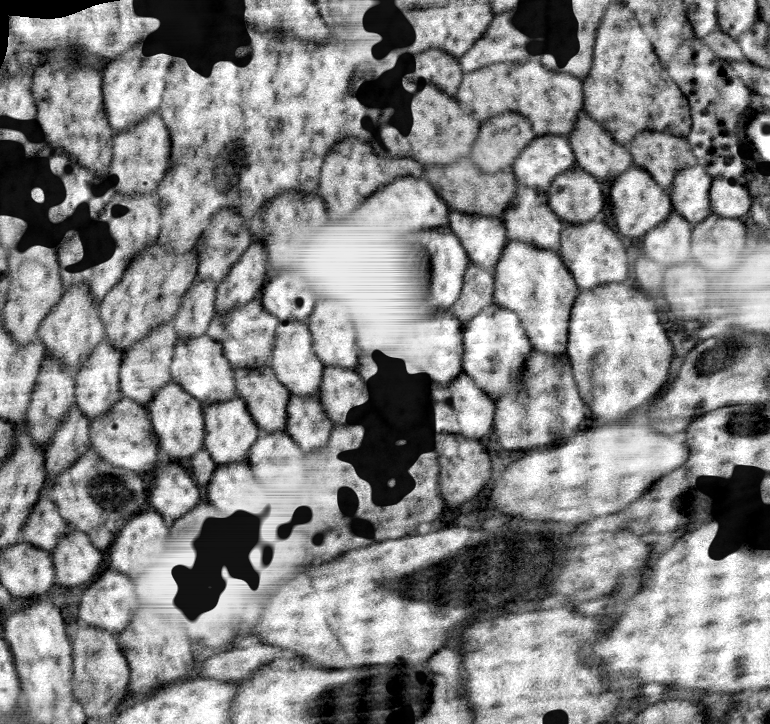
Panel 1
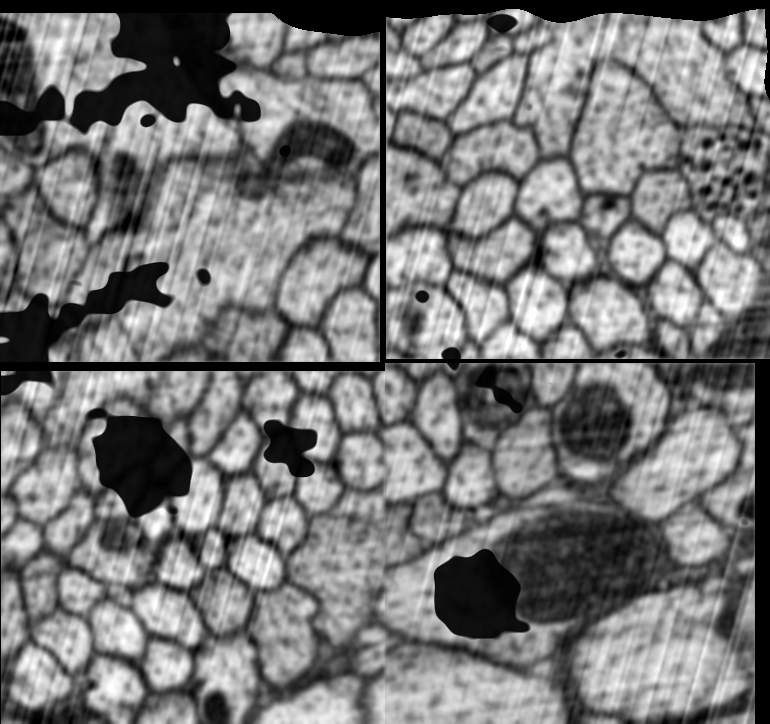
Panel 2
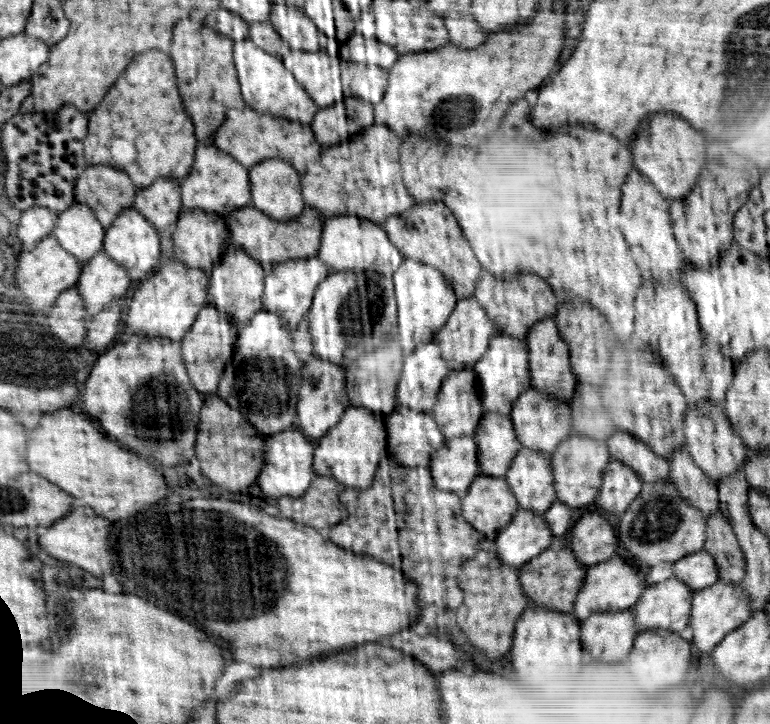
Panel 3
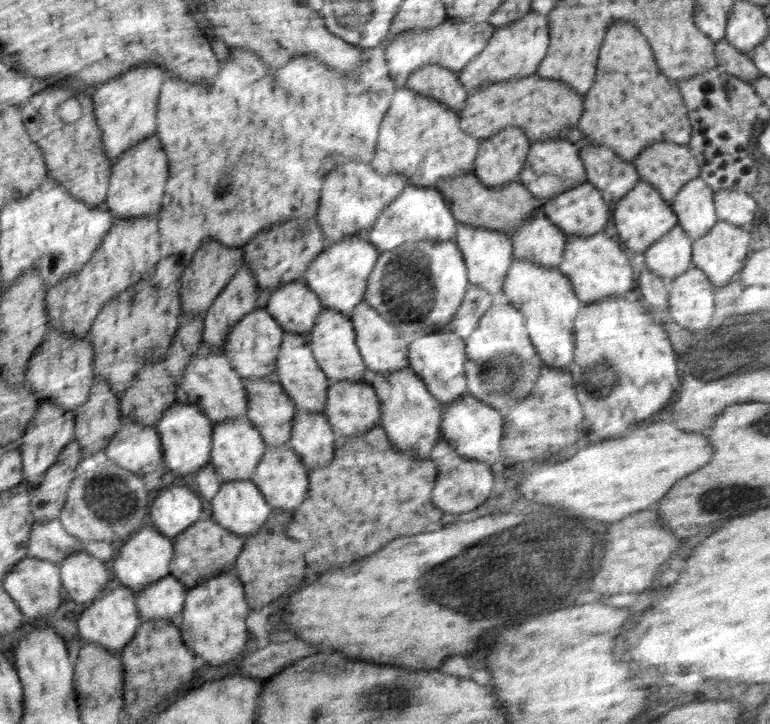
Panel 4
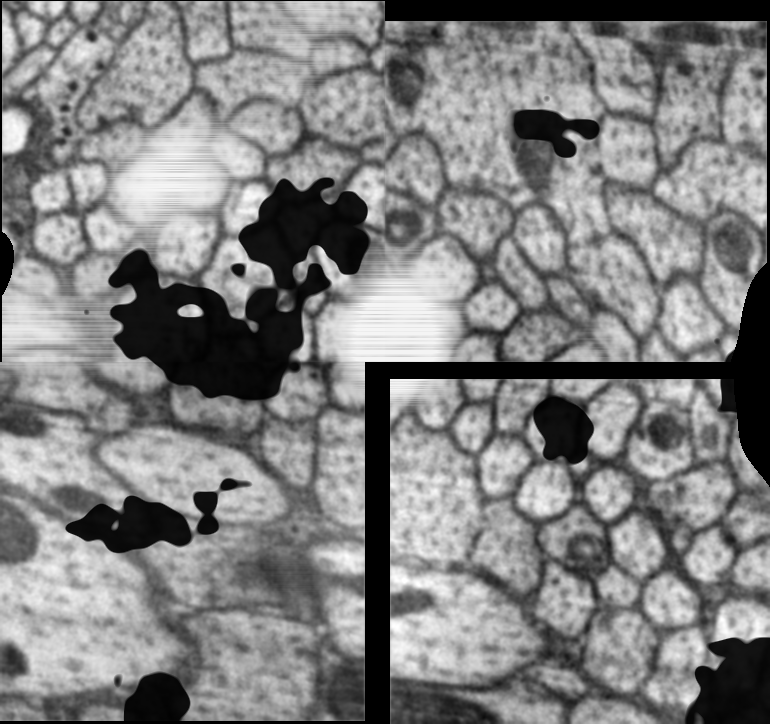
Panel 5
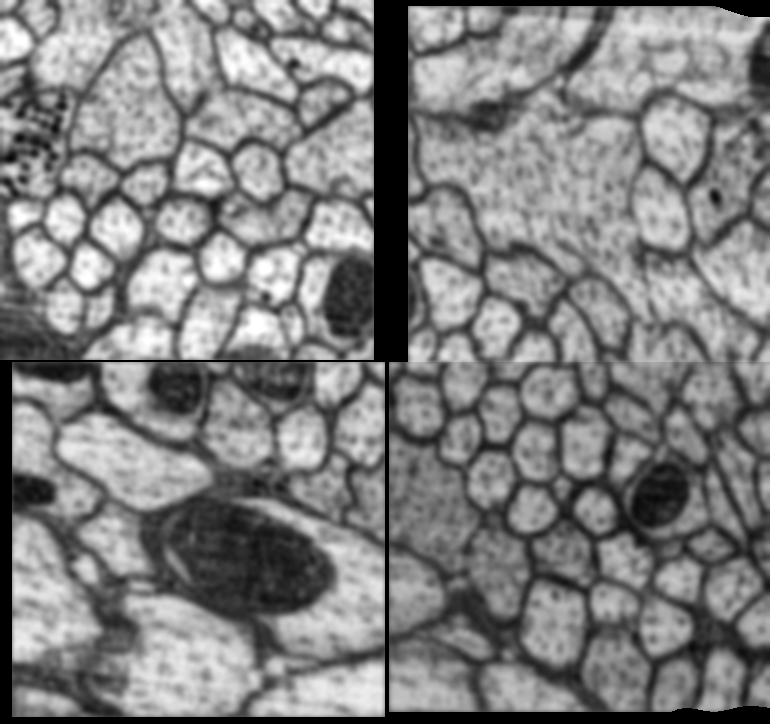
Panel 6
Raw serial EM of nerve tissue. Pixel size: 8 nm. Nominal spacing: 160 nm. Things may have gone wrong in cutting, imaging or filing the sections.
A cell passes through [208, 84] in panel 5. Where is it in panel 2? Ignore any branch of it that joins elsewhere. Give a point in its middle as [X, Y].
[501, 147]

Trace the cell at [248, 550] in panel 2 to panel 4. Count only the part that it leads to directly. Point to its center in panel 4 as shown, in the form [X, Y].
[238, 506]

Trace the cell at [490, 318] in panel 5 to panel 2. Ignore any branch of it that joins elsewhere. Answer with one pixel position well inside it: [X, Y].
[304, 357]

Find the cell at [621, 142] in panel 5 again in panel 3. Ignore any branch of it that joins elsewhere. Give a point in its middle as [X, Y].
[644, 220]

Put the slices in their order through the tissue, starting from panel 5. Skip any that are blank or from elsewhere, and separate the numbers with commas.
5, 1, 4, 6, 3, 2

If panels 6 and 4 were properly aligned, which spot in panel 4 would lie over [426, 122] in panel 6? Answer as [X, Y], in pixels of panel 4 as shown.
[366, 117]

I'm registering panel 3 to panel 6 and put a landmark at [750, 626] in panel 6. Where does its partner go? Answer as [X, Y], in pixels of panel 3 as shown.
[747, 639]

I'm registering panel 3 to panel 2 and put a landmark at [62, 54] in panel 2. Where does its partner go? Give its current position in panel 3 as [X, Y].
[701, 42]

